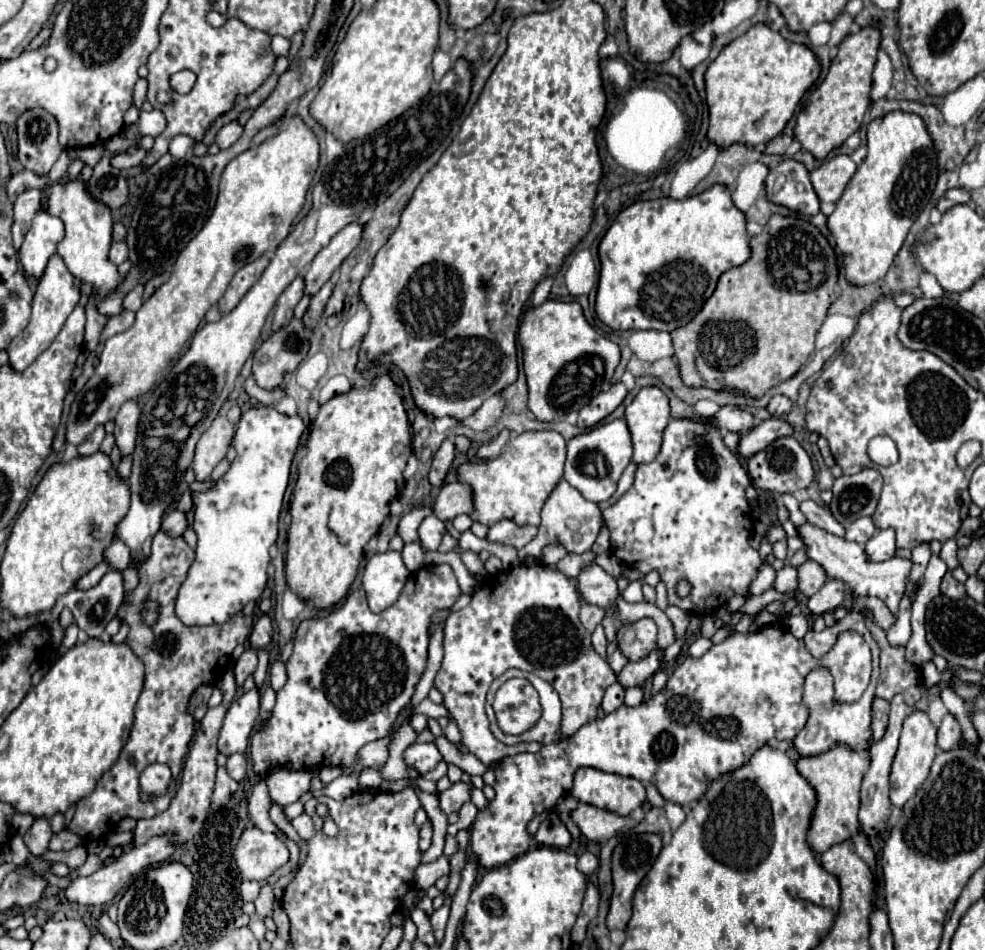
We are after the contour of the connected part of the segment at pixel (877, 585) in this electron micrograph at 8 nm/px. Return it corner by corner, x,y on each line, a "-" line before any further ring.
804,524
798,528
802,542
808,548
808,556
810,560
816,560
832,578
838,578
842,582
846,582
854,594
866,594
866,596
878,596
880,600
886,602
886,606
890,608
890,612
894,616
898,616
898,604
904,596
904,588
906,588
906,578
910,574
912,562
906,558
890,558
886,562
868,562
868,556
864,552
862,544
856,542
846,542
844,538
832,536
830,532
824,532
820,528
816,528
814,524

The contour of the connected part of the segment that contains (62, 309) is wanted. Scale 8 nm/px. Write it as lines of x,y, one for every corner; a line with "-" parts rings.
54,254
38,282
36,300
32,302
32,316
30,316
28,328
22,330
6,348
8,364
12,370
16,370
16,372
26,370
52,344
52,340
62,330
66,318
70,316
70,312
76,308
78,300
80,300
80,292
74,288
74,276
64,270
64,260
60,260
60,256

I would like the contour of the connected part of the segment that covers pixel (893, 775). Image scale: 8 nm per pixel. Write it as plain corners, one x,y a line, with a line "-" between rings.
912,712
904,722
898,752
896,752
896,758
894,758
894,764
892,764
892,772
890,772
892,806
902,808
912,796
916,796
918,788
928,778
928,772
930,772
930,766
932,766
936,752
938,752
938,748
936,748
936,728
934,728
934,724
930,722
926,712

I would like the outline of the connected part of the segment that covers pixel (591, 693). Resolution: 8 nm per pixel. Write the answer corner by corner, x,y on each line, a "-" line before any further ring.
520,564
508,572
500,572
494,576
486,576
476,592
472,594
472,600
466,608
458,612
450,612
450,616
444,622
444,660
436,674
434,686
444,696
444,708
452,714
456,720
456,726
462,734
462,744
472,752
482,764
490,766
496,760
502,760
504,756
528,752
528,746
504,746
500,744
488,724
488,716
484,712
486,704
486,692
494,678
498,678
508,668
518,668
532,672
540,676
542,680
550,682
562,700
562,736
574,734
580,726
592,722
596,718
596,708
602,702
604,690
616,682
616,674
610,670
610,666
594,652
590,632
580,624
580,594
574,586
574,582
564,576
558,568
546,566
546,564
534,564
526,566

